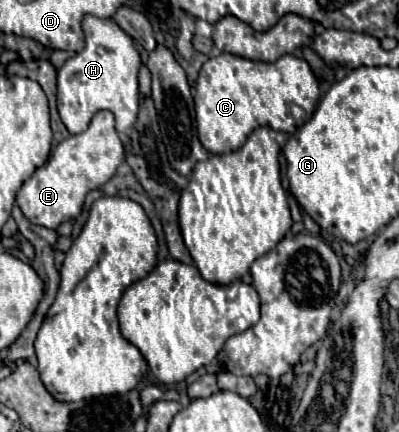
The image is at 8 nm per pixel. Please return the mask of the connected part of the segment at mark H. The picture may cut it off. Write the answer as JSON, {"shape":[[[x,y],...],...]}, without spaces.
{"shape":[[[83,16],[85,48],[65,62],[57,72],[57,110],[71,134],[87,130],[91,118],[99,110],[115,114],[117,132],[125,132],[137,120],[139,110],[139,84],[137,72],[141,56],[131,36],[127,36],[115,22],[97,16]]]}

